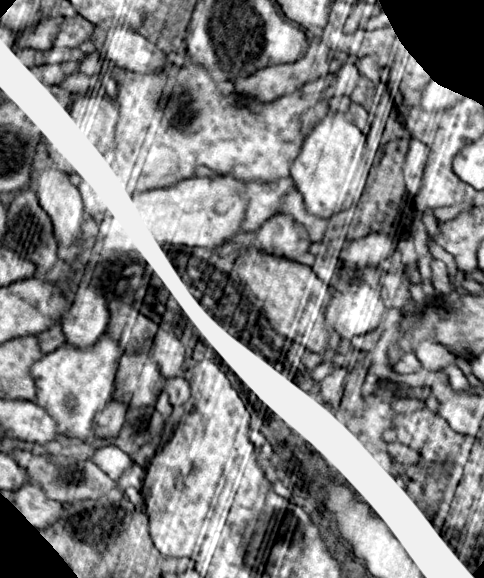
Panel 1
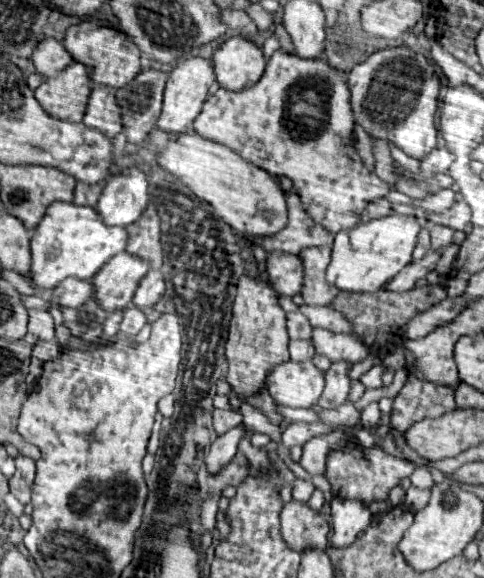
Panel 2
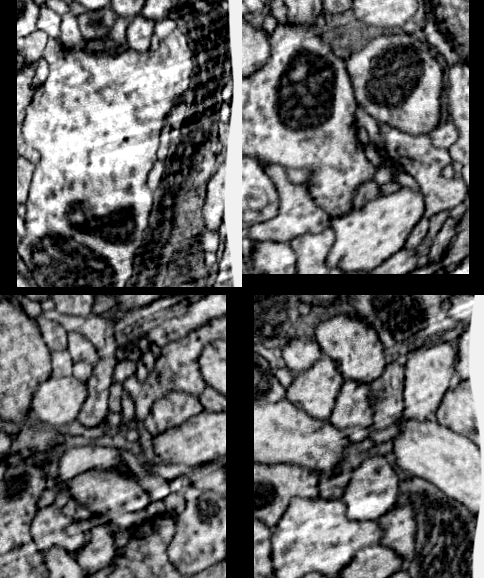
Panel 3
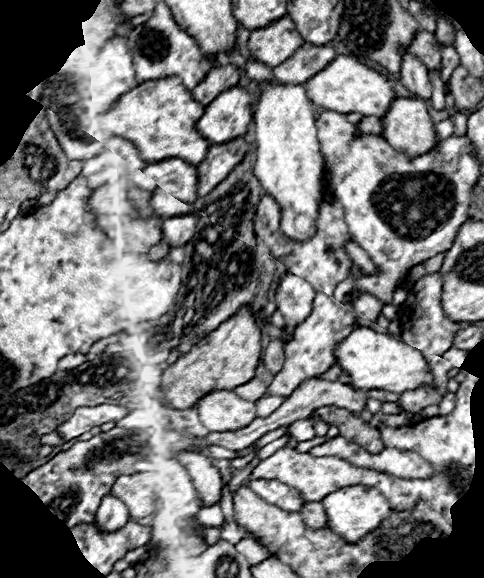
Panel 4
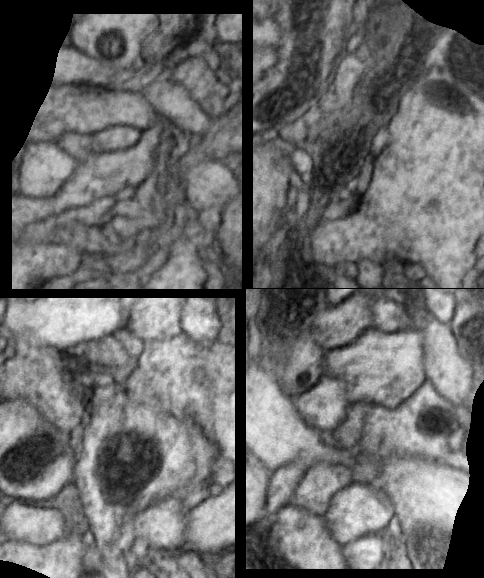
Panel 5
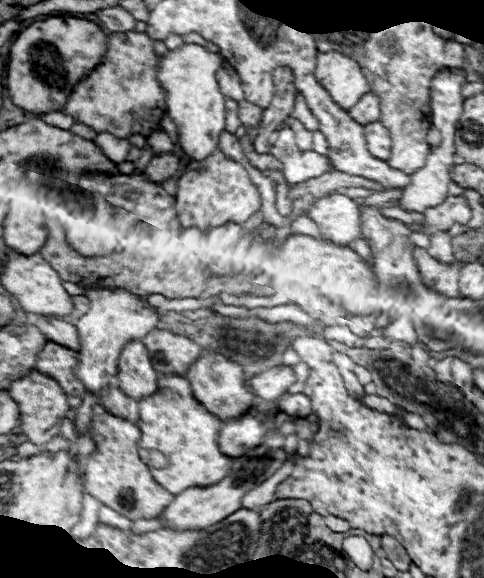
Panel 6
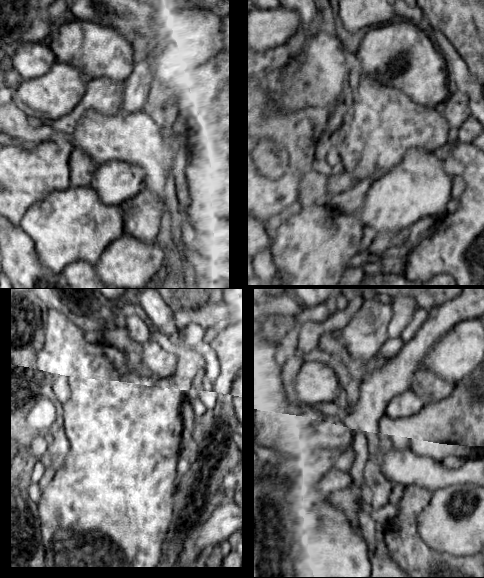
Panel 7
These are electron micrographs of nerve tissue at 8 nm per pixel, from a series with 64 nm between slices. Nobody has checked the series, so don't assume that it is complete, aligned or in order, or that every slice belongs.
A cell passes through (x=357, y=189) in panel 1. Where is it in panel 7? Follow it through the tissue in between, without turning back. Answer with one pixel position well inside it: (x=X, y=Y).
(x=417, y=187)

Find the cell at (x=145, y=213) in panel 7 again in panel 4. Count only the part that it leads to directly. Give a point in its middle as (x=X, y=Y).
(x=220, y=161)

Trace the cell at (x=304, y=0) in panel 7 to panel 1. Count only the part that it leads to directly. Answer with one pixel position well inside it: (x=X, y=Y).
(x=172, y=123)

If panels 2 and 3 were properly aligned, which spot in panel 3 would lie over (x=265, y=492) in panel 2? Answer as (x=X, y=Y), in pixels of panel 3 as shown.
(x=16, y=505)

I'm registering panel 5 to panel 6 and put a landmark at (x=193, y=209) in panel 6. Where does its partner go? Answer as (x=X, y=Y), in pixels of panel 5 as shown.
(x=165, y=323)

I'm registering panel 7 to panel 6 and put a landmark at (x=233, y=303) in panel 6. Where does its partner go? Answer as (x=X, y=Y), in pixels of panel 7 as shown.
(x=197, y=274)

